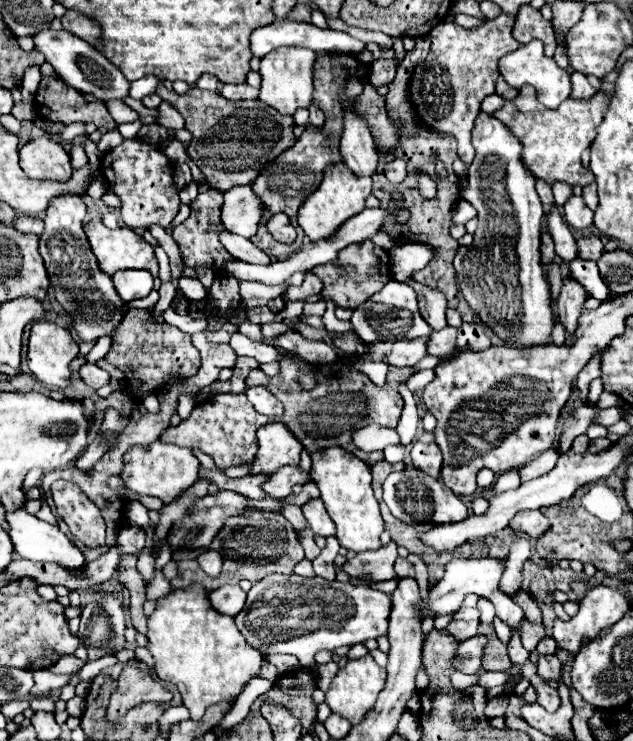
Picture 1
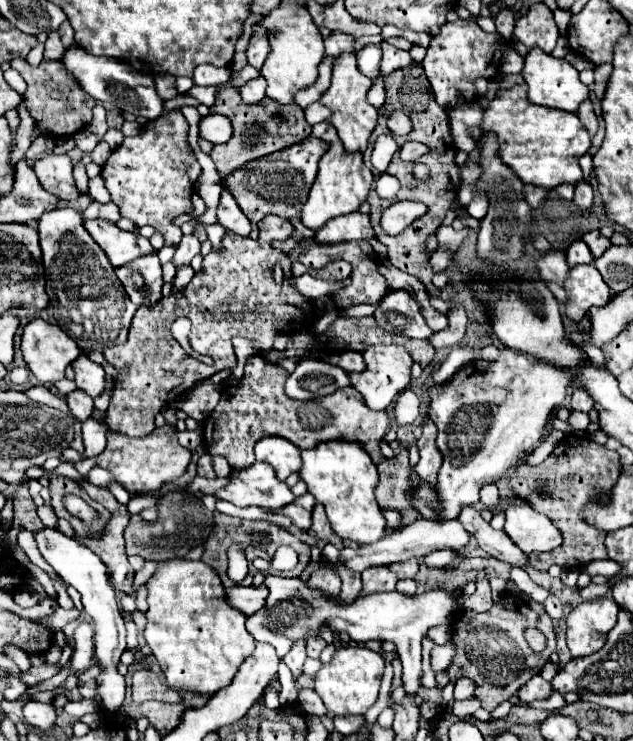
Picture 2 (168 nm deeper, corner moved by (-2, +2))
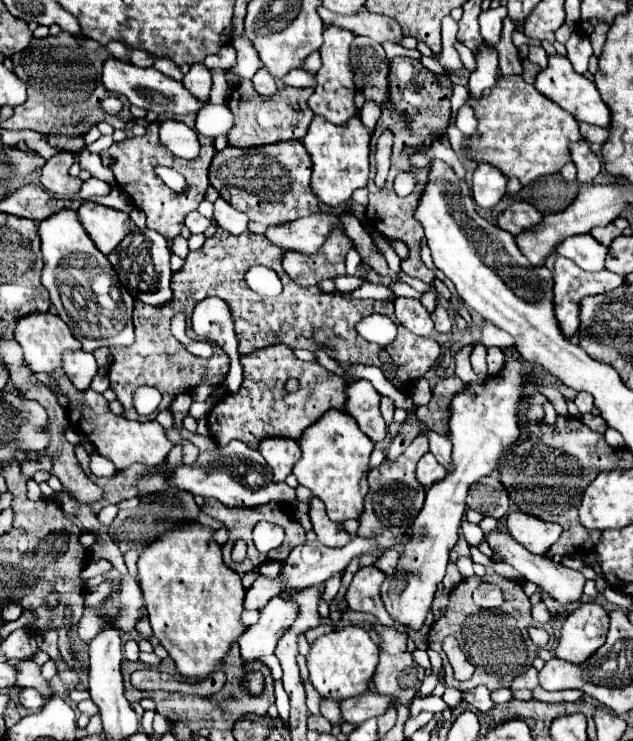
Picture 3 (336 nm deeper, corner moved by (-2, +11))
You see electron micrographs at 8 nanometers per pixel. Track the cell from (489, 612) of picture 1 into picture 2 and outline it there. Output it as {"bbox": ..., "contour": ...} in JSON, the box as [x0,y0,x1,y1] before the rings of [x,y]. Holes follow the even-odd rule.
{"bbox":[458,570,494,612],"contour":[[[478,570],[478,578],[476,578],[476,592],[472,596],[460,596],[458,604],[462,608],[470,608],[474,612],[486,612],[490,610],[490,606],[494,604],[492,602],[492,596],[490,596],[490,584],[484,576],[482,570]]]}

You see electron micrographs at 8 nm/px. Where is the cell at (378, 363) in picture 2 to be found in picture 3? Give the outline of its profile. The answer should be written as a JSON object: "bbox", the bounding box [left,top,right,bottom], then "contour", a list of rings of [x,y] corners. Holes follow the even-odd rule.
{"bbox":[346,381,388,443],"contour":[[[356,381],[346,387],[346,411],[358,421],[372,443],[380,443],[386,437],[388,425],[380,415],[380,393],[370,381]]]}

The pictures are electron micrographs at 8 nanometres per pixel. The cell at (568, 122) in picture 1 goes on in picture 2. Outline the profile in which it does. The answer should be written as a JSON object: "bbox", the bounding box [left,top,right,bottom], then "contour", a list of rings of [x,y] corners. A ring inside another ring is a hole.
{"bbox":[482,84,592,190],"contour":[[[526,84],[508,90],[498,90],[496,98],[490,102],[490,106],[484,112],[482,128],[498,136],[502,160],[526,184],[530,182],[552,190],[558,184],[564,182],[578,184],[578,180],[584,178],[578,158],[586,154],[588,148],[592,146],[590,134],[586,134],[586,128],[582,126],[576,114],[532,104],[528,100]]]}

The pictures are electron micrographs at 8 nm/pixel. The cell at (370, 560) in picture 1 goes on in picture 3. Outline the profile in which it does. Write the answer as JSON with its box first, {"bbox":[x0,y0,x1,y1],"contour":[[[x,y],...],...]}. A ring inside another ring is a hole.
{"bbox":[346,567,406,631],"contour":[[[360,567],[358,573],[354,575],[348,591],[346,591],[348,606],[354,611],[374,615],[382,625],[394,627],[398,631],[406,631],[402,625],[392,621],[392,617],[386,613],[386,609],[380,601],[378,589],[380,589],[384,579],[386,579],[386,575],[380,569]]]}

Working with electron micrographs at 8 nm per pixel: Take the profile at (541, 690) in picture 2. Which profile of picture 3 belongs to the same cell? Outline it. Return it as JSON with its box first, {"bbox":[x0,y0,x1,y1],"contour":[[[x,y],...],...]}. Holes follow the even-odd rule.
{"bbox":[512,667,538,691],"contour":[[[532,667],[532,669],[528,669],[526,673],[522,673],[522,675],[518,675],[518,677],[514,677],[514,681],[512,681],[512,691],[514,689],[534,689],[538,685],[538,671]]]}

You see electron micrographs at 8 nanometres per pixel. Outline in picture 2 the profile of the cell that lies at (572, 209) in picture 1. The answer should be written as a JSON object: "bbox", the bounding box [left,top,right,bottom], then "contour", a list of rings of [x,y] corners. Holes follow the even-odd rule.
{"bbox":[572,180,594,210],"contour":[[[586,180],[578,182],[578,184],[576,184],[576,190],[574,190],[574,200],[572,200],[572,202],[574,202],[578,208],[582,208],[582,210],[590,210],[590,208],[592,208],[592,198],[594,198],[592,186],[590,186]]]}

